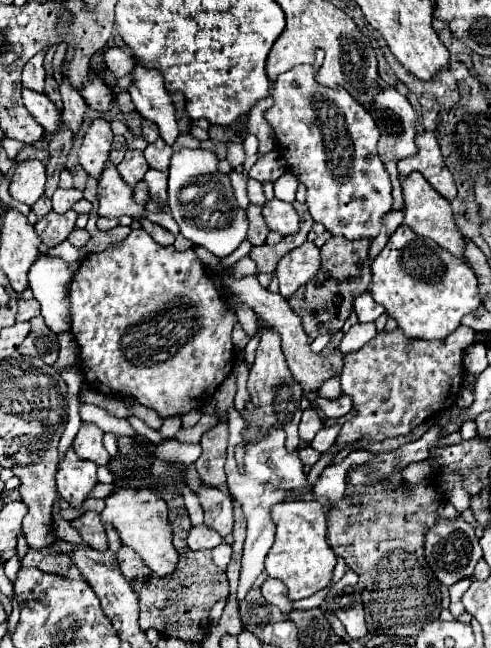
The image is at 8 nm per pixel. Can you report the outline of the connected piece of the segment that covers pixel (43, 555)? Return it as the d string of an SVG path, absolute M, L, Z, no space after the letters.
M29 549L21 561L21 567L37 567L45 573L61 575L65 579L83 579L77 565L67 555L51 555L47 551L33 551Z

